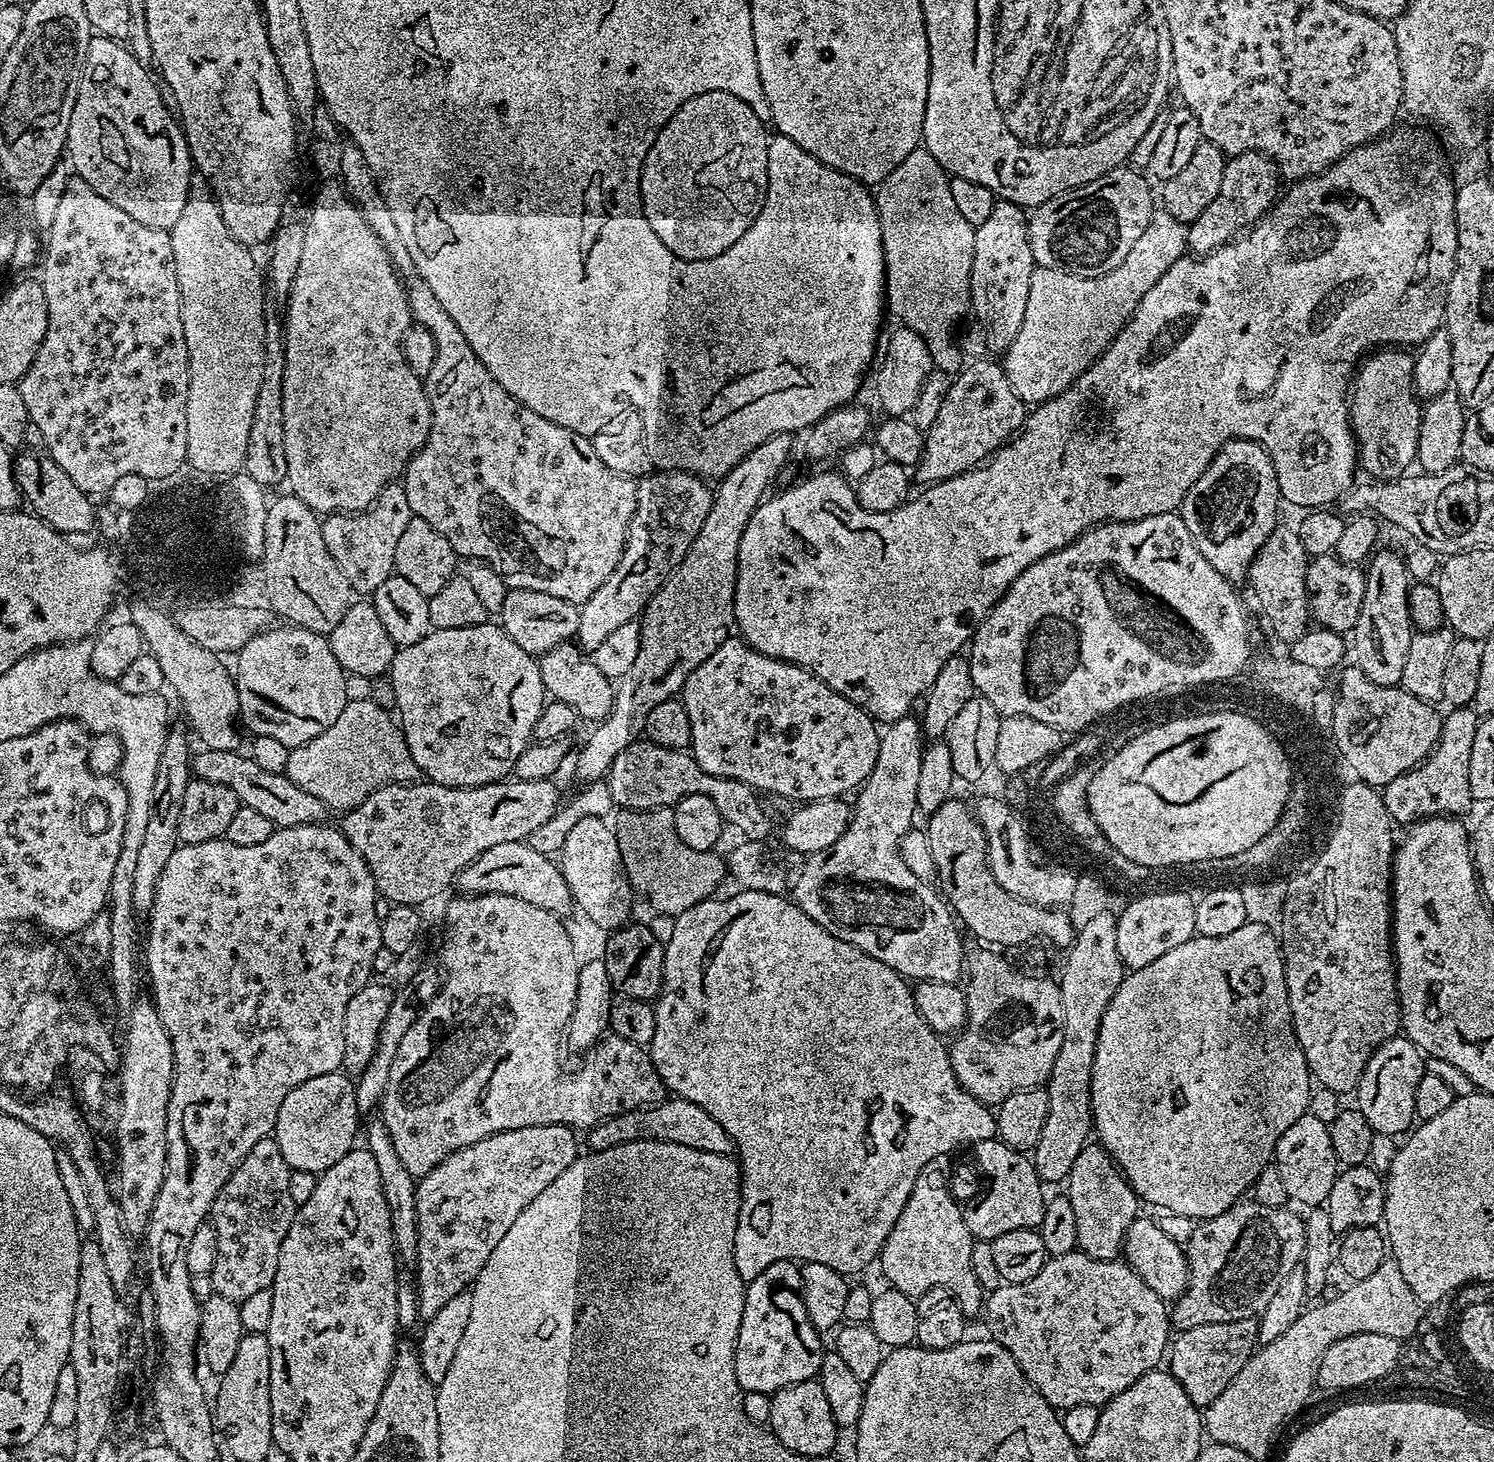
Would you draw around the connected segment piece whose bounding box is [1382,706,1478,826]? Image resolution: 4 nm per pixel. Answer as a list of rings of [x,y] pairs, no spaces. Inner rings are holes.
[[[1471,707],[1444,712],[1440,721],[1440,737],[1432,752],[1416,767],[1383,785],[1382,795],[1389,816],[1397,825],[1407,826],[1426,816],[1464,814],[1473,803],[1470,794],[1470,750],[1474,746],[1474,730],[1478,716]]]

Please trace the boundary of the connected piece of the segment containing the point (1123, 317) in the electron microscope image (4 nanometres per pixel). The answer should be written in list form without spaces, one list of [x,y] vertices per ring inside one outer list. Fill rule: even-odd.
[[[1156,210],[1150,226],[1142,230],[1142,238],[1122,258],[1122,266],[1114,266],[1110,274],[1082,278],[1037,266],[1030,278],[1030,298],[1026,298],[1022,330],[1018,330],[1018,338],[1002,356],[1014,394],[1025,405],[1035,406],[1065,392],[1124,329],[1146,290],[1188,251],[1188,225],[1168,212]]]

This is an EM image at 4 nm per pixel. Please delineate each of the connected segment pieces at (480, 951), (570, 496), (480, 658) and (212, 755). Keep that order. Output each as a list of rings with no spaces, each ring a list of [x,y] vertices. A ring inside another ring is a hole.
[[[506,894],[461,895],[457,899],[449,906],[448,913],[444,916],[444,949],[440,952],[440,960],[444,963],[443,971],[446,975],[440,985],[440,993],[427,1006],[421,1008],[420,1017],[416,1019],[414,1026],[406,1030],[406,1038],[402,1038],[398,1046],[394,1066],[390,1066],[390,1082],[388,1089],[384,1091],[382,1101],[382,1119],[390,1130],[394,1150],[398,1152],[402,1166],[406,1166],[406,1170],[410,1170],[412,1176],[419,1178],[430,1174],[430,1170],[434,1170],[438,1162],[442,1162],[450,1154],[466,1146],[474,1146],[474,1142],[482,1142],[482,1138],[490,1138],[490,1134],[543,1124],[565,1124],[573,1130],[587,1130],[595,1128],[597,1124],[601,1124],[611,1116],[621,1116],[623,1112],[633,1112],[636,1108],[643,1108],[646,1104],[656,1104],[662,1099],[662,1093],[665,1091],[664,1082],[652,1064],[651,1055],[642,1050],[641,1045],[619,1034],[608,1034],[597,1040],[583,1053],[584,1061],[581,1062],[580,1068],[574,1069],[573,1072],[564,1072],[563,1066],[560,1065],[560,1044],[562,1048],[570,1014],[574,1014],[574,994],[578,994],[578,970],[581,961],[576,960],[576,948],[572,945],[572,936],[568,933],[567,926],[563,924],[565,921],[559,915]]]
[[[351,142],[344,144],[339,179],[342,181],[344,191],[348,193],[349,200],[360,209],[360,216],[364,219],[364,224],[374,233],[388,257],[392,259],[392,264],[404,285],[404,293],[408,296],[408,306],[413,321],[429,332],[436,343],[436,365],[434,370],[430,370],[430,374],[423,377],[422,380],[432,415],[430,434],[402,473],[406,502],[410,502],[413,517],[417,520],[430,522],[430,526],[434,526],[434,530],[438,530],[438,534],[442,534],[442,538],[446,538],[446,542],[450,542],[457,557],[469,556],[472,559],[470,561],[488,565],[500,573],[509,589],[538,590],[542,594],[554,594],[554,598],[562,598],[577,606],[586,603],[590,594],[594,594],[594,590],[598,590],[598,586],[602,586],[602,582],[606,582],[606,578],[610,578],[610,574],[614,574],[614,566],[618,566],[618,562],[622,558],[630,518],[634,518],[634,510],[636,509],[637,481],[627,476],[614,474],[614,470],[602,466],[602,458],[598,458],[598,454],[594,454],[594,446],[589,437],[574,434],[562,426],[546,422],[540,414],[534,414],[529,408],[523,408],[510,394],[506,394],[506,390],[502,390],[502,386],[498,386],[498,382],[494,382],[494,378],[482,366],[482,362],[474,354],[474,350],[470,350],[470,344],[466,342],[466,338],[462,338],[462,330],[458,330],[458,326],[454,326],[454,320],[450,318],[450,314],[446,314],[446,310],[442,310],[438,298],[434,298],[430,286],[426,286],[426,282],[417,274],[414,262],[410,262],[410,254],[406,254],[406,246],[402,246],[402,242],[398,238],[398,226],[394,226],[394,217],[390,215],[388,204],[384,201],[383,194],[380,193],[376,179],[366,166],[366,158],[362,158],[362,150],[358,150],[356,144]]]
[[[494,622],[479,624],[476,627],[462,627],[458,630],[433,629],[422,639],[408,647],[397,649],[392,660],[390,679],[396,695],[396,709],[398,713],[398,727],[404,734],[404,741],[410,750],[410,758],[417,769],[425,772],[427,779],[433,784],[441,784],[447,788],[477,788],[503,781],[513,775],[518,754],[526,750],[532,740],[534,726],[540,721],[544,712],[546,693],[542,686],[542,674],[537,657],[529,655]]]
[[[201,751],[194,760],[194,776],[197,781],[205,784],[217,784],[225,788],[227,792],[236,795],[243,807],[250,810],[258,810],[276,828],[289,828],[290,826],[302,826],[303,824],[318,824],[325,819],[326,809],[318,798],[312,794],[306,794],[294,782],[290,782],[284,774],[266,774],[262,766],[258,766],[247,755],[238,756],[233,752]]]

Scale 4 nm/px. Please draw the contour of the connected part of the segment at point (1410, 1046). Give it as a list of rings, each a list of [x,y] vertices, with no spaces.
[[[1403,1034],[1382,1042],[1370,1054],[1354,1089],[1354,1108],[1365,1116],[1377,1137],[1407,1133],[1416,1120],[1414,1090],[1426,1071],[1426,1060],[1419,1048]]]

